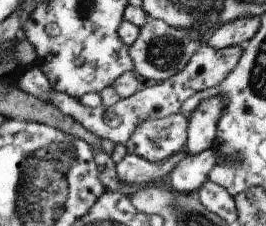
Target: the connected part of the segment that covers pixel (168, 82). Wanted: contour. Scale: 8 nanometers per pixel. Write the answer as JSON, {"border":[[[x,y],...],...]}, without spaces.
{"border":[[[208,45],[198,46],[191,59],[185,64],[181,71],[171,75],[161,83],[151,85],[151,87],[142,87],[137,90],[135,95],[128,98],[122,98],[117,105],[91,108],[85,107],[80,98],[75,98],[68,93],[63,93],[53,89],[49,78],[45,72],[37,65],[27,68],[25,72],[16,77],[18,86],[27,93],[44,99],[46,102],[55,105],[65,115],[77,119],[85,129],[99,136],[101,139],[107,139],[114,145],[127,145],[131,135],[135,133],[137,125],[143,119],[163,119],[167,115],[177,114],[180,111],[181,104],[193,94],[209,89],[223,81],[227,74],[237,65],[239,58],[243,53],[242,46],[235,45],[225,49],[213,49]]]}

